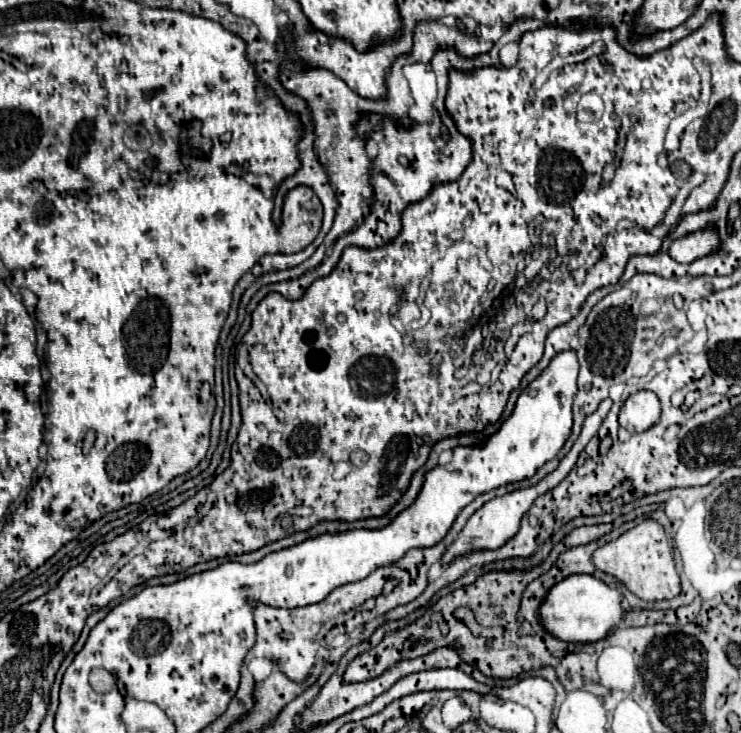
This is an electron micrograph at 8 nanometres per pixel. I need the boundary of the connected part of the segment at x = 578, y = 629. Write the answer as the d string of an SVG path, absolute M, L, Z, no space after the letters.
M574 574L556 584L552 592L548 592L544 604L540 606L540 618L544 628L564 642L574 644L598 642L608 638L622 624L624 620L622 594L594 576Z

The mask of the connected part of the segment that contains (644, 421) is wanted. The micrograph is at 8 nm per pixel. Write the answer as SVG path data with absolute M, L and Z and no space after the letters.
M654 392L632 394L620 410L620 426L628 432L644 432L660 420L660 400Z

